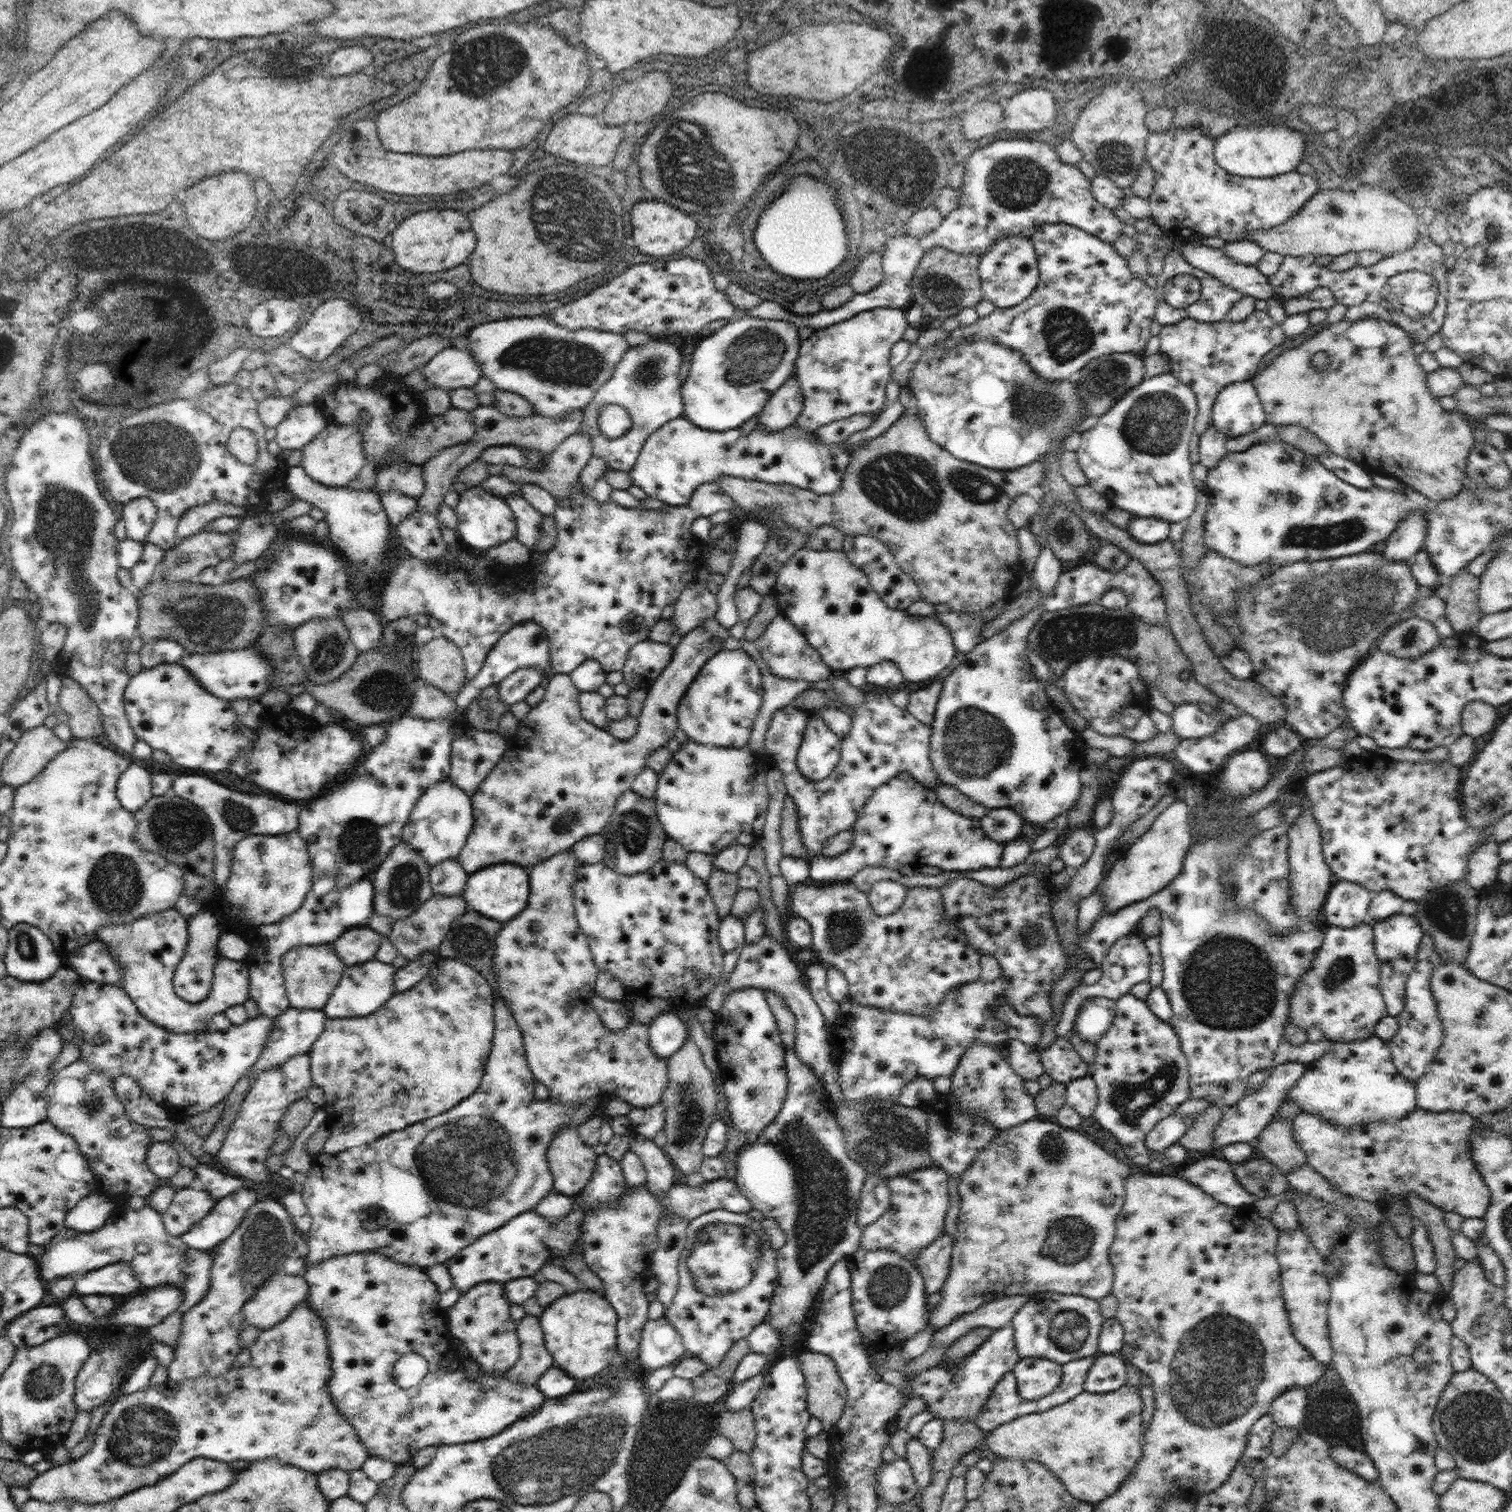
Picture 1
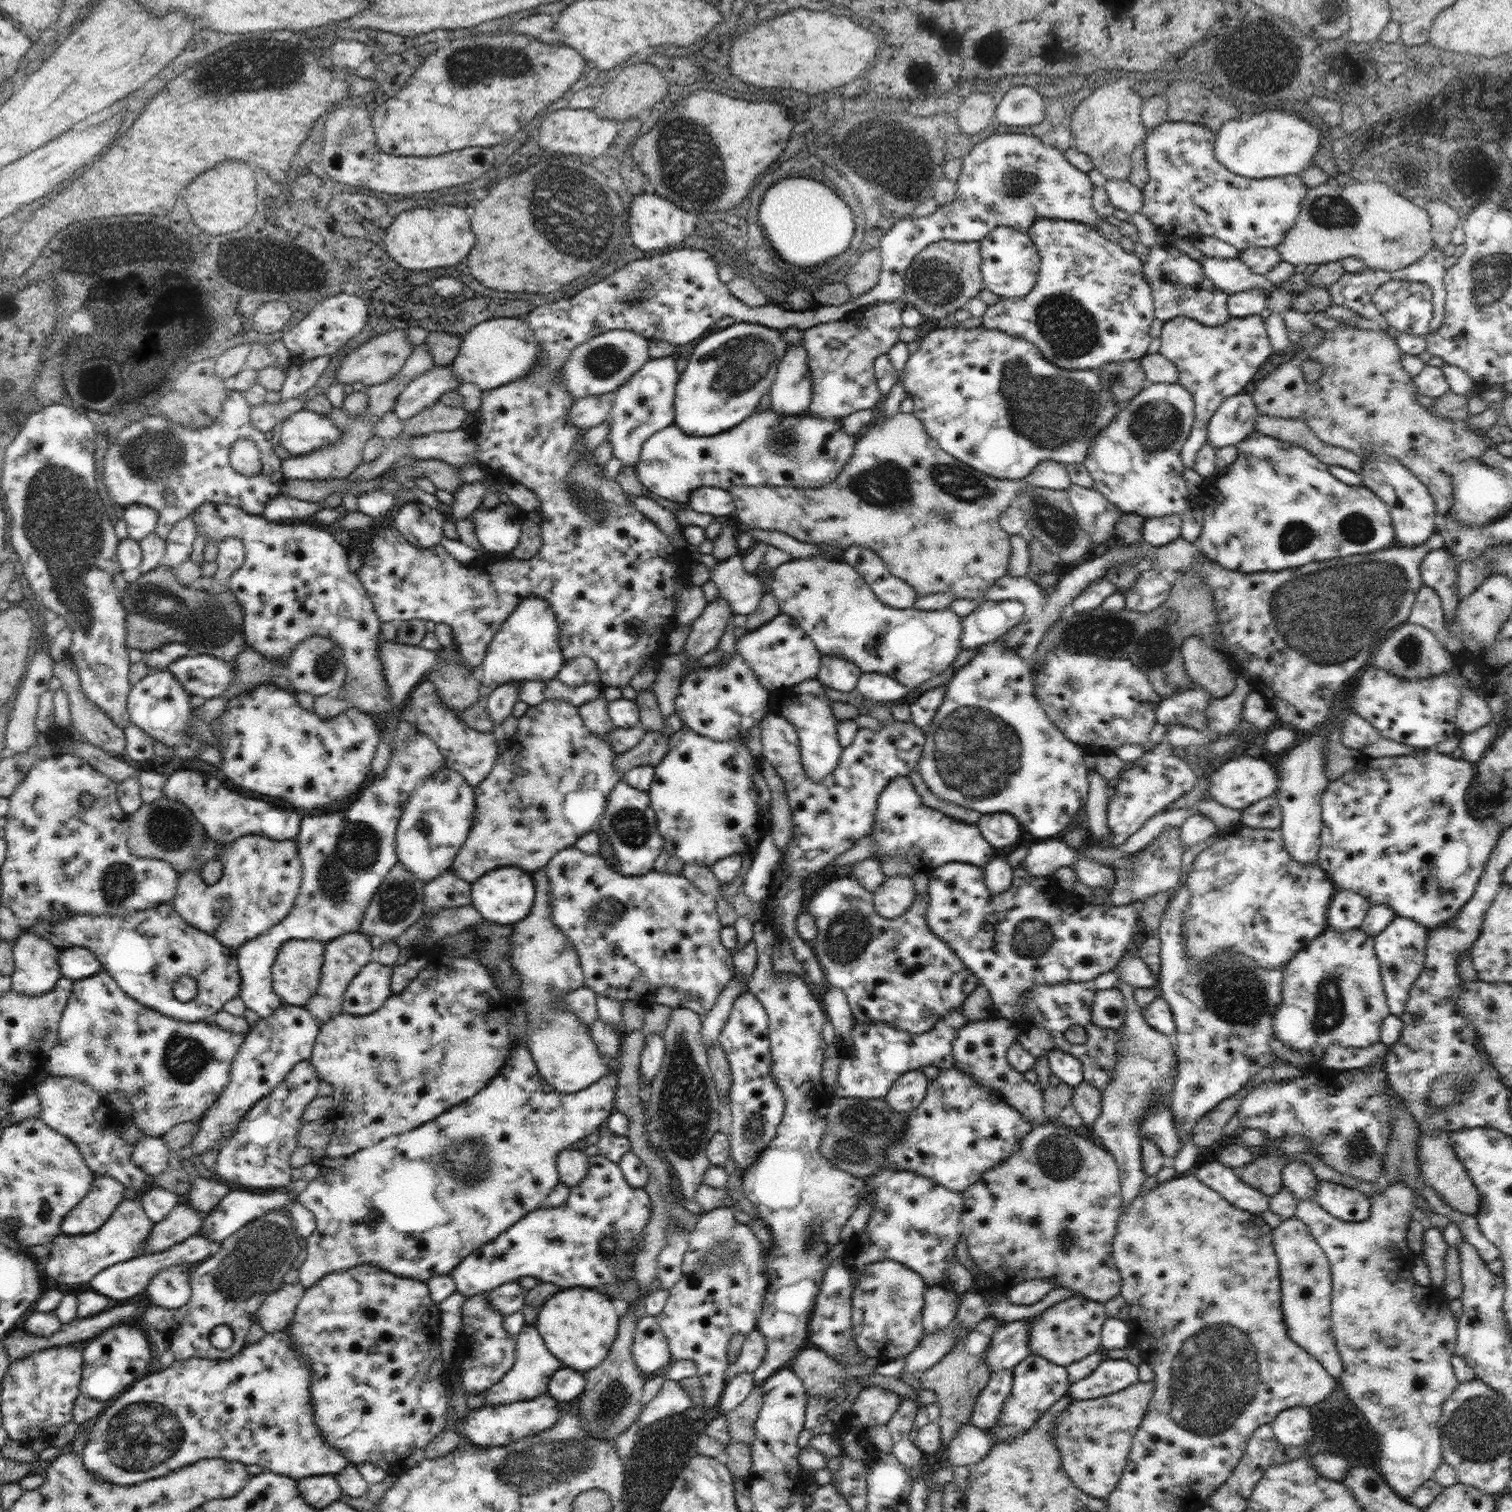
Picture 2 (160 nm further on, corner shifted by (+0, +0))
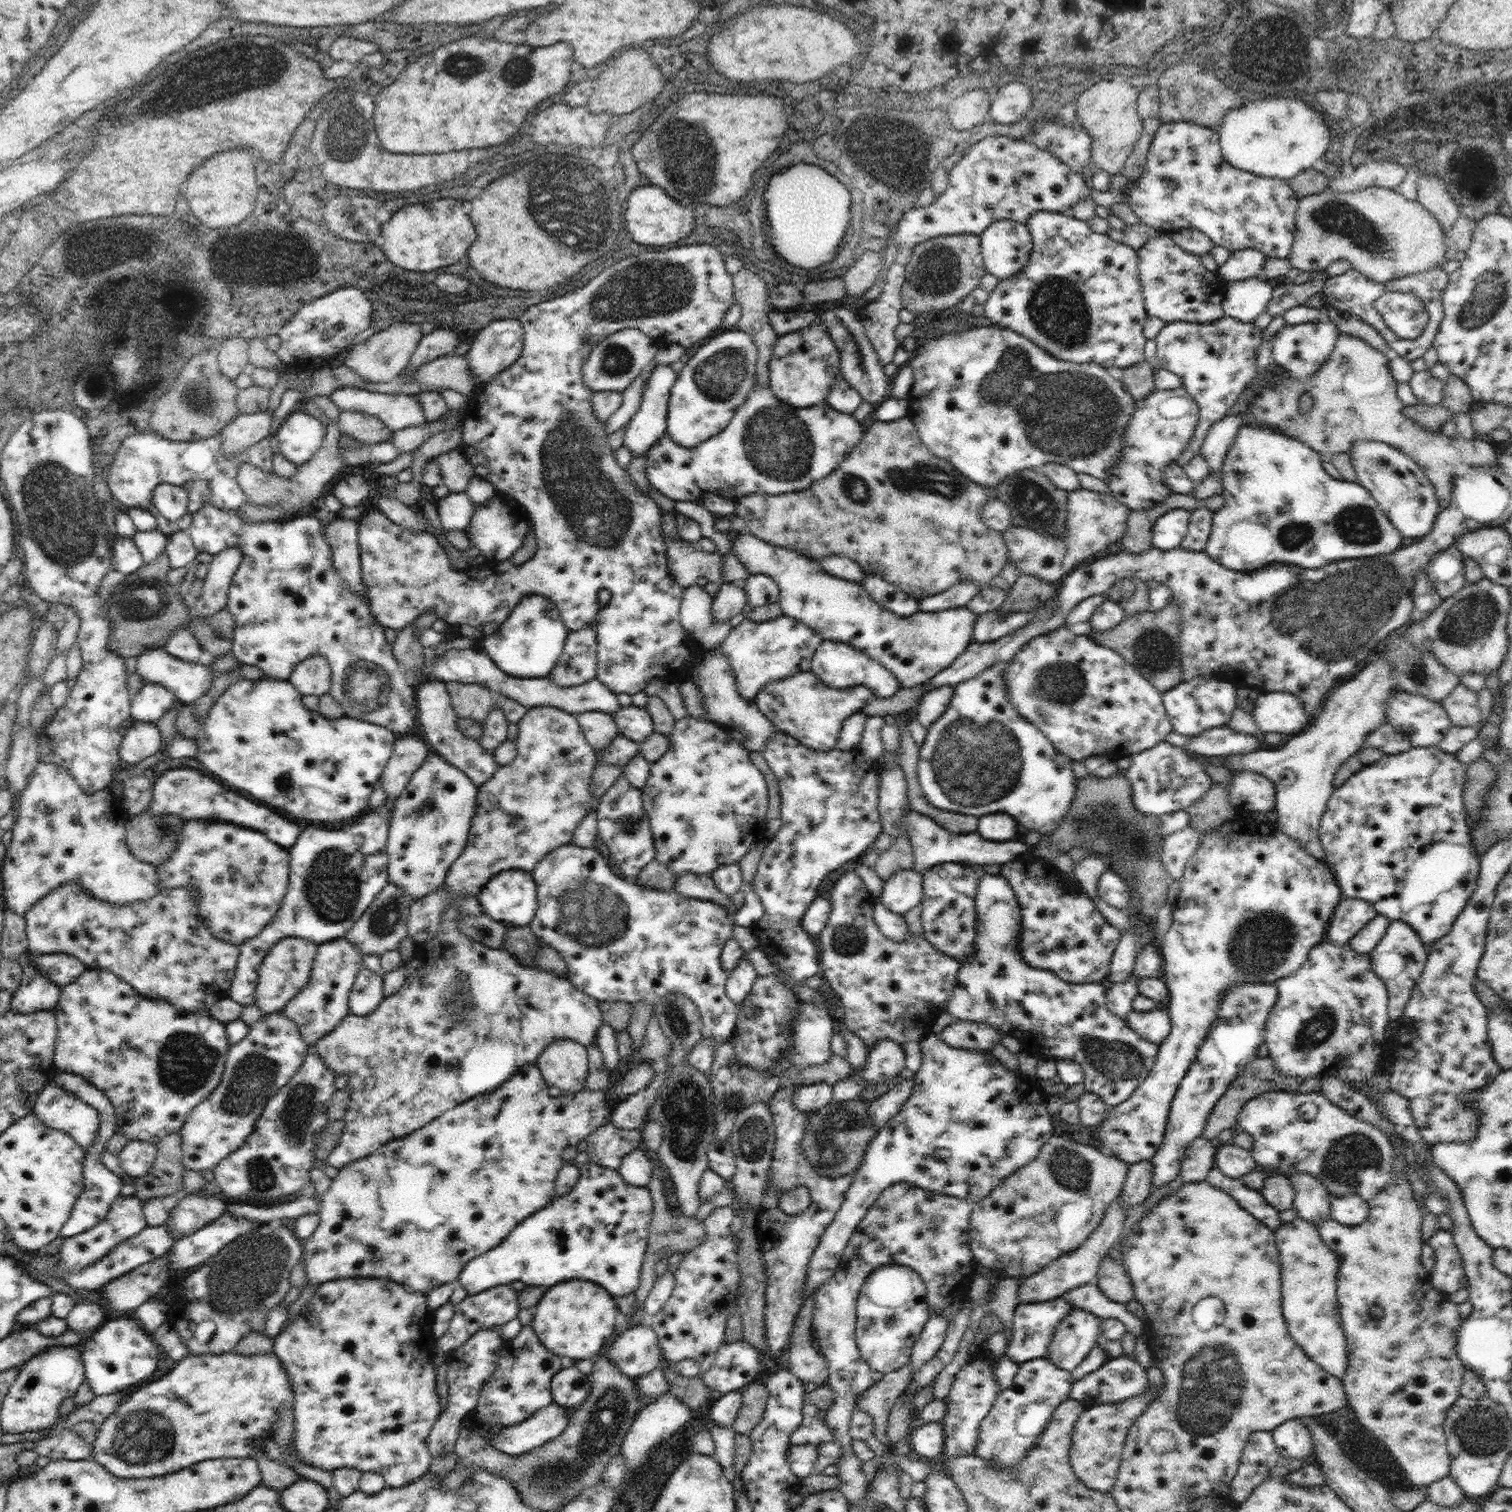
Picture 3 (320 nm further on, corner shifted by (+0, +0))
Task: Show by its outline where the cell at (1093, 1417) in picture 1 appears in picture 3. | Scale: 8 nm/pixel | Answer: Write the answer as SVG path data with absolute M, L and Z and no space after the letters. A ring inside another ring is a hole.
M1155 1365L1145 1369L1151 1384L1149 1390L1151 1394L1149 1396L1141 1394L1140 1396L1127 1398L1122 1402L1092 1406L1092 1408L1085 1409L1075 1422L1071 1434L1070 1464L1079 1480L1092 1490L1103 1493L1111 1492L1117 1479L1117 1472L1129 1428L1134 1424L1136 1418L1146 1410L1146 1407L1150 1404L1149 1400L1152 1397L1156 1398L1157 1394L1162 1392L1164 1386L1162 1371Z

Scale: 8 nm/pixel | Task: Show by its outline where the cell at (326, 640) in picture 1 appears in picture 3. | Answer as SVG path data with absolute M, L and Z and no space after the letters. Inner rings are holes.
M314 655L298 662L298 667L287 678L296 690L303 695L312 694L321 697L331 687L330 663L320 655Z

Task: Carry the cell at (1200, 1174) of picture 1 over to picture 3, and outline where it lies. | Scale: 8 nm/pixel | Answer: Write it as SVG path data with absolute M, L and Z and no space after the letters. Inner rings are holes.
M1214 1167L1208 1173L1207 1181L1212 1186L1230 1194L1243 1210L1246 1210L1253 1218L1260 1220L1268 1228L1275 1231L1282 1225L1278 1210L1266 1202L1261 1191L1252 1190L1241 1179L1230 1178L1222 1174L1219 1168Z

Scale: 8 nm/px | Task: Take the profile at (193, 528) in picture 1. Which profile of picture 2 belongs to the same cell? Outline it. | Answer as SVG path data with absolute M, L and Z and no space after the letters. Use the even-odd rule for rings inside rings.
M193 515L182 519L172 527L165 538L165 556L171 568L190 560L197 535Z

